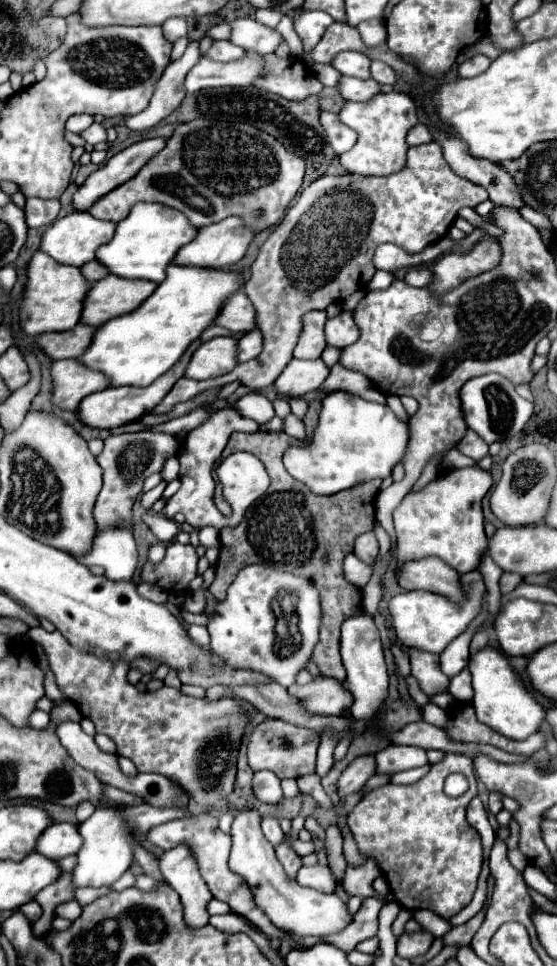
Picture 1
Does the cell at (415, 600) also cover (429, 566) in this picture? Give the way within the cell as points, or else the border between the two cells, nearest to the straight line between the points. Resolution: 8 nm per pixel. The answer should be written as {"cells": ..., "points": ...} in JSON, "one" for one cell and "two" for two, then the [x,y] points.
{"cells":"two","points":[[400,591],[431,591],[432,593],[439,593],[451,599],[454,603],[459,604],[463,600],[460,574]]}

